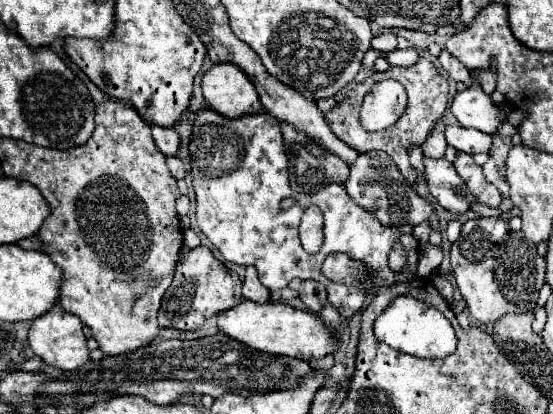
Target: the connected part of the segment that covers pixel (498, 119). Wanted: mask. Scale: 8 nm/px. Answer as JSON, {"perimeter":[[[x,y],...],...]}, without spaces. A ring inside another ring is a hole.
{"perimeter":[[[475,82],[473,88],[457,92],[457,96],[451,100],[451,112],[463,128],[495,134],[501,122],[507,120],[511,106],[507,102],[493,104],[491,96],[481,90],[479,82]]]}

